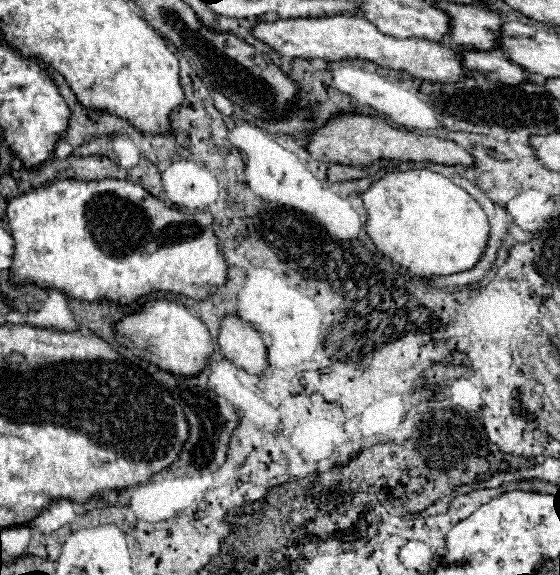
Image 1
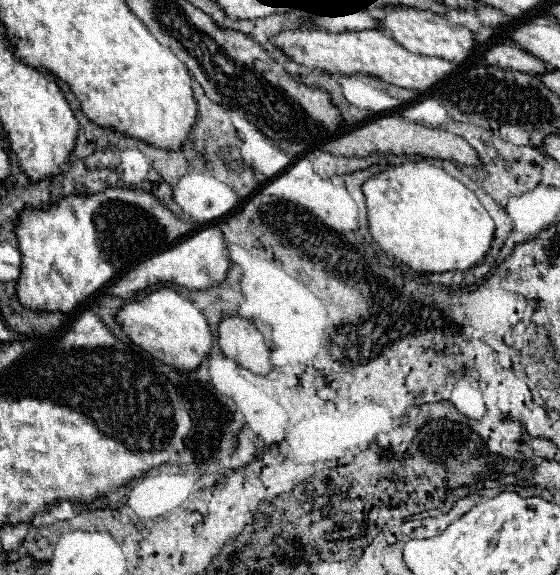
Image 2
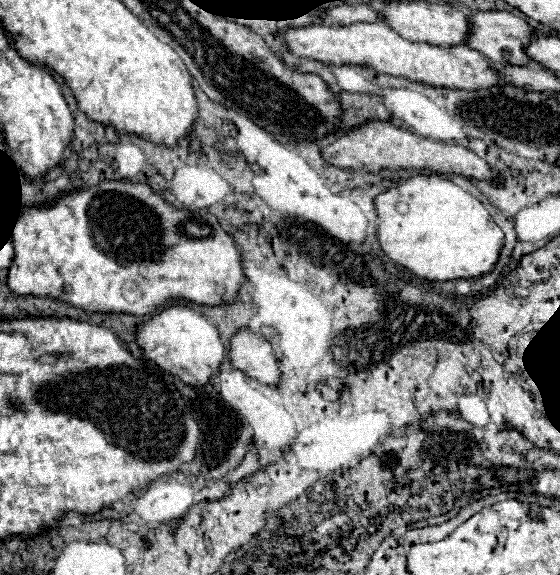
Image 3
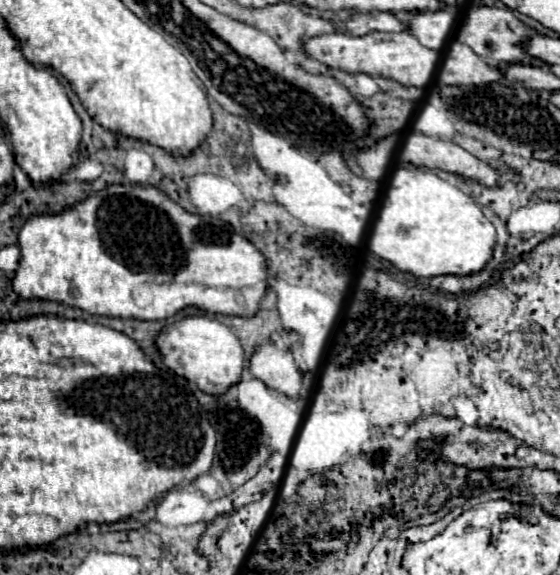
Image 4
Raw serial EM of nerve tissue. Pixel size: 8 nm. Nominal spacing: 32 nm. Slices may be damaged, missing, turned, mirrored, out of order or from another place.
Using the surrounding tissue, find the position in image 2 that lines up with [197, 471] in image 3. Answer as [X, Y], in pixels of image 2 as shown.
[192, 464]

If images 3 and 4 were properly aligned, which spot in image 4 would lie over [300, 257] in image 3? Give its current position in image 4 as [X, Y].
[321, 266]

